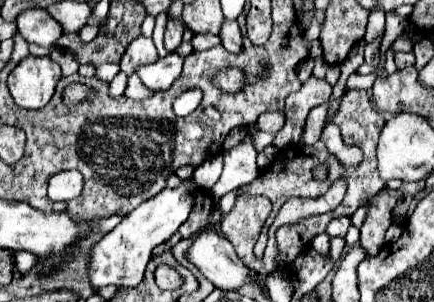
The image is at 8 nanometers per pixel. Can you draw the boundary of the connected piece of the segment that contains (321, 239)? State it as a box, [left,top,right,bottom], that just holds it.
[311,235,329,257]

